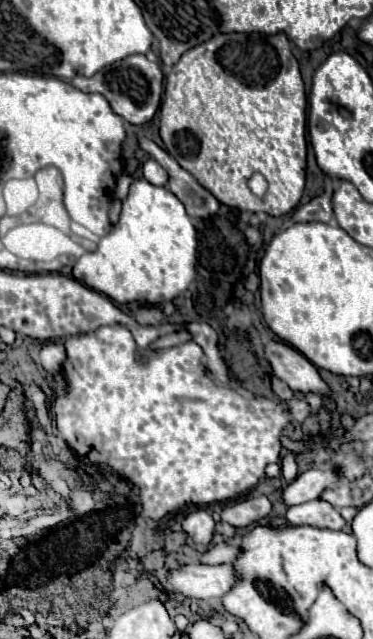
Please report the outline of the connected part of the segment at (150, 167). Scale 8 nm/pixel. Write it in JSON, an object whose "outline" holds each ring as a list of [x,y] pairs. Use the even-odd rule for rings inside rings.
{"outline":[[[148,159],[144,165],[142,165],[142,171],[144,171],[144,179],[158,185],[158,187],[166,187],[168,183],[168,173],[154,161],[154,159]]]}

